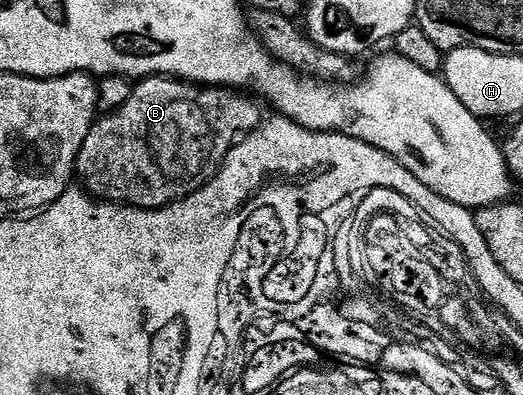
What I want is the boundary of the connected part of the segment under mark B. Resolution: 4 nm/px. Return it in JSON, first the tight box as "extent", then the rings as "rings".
{"extent":[75,75,264,211],"rings":[[[152,75],[150,79],[136,82],[131,89],[129,101],[121,105],[121,109],[104,114],[92,123],[85,137],[85,145],[81,145],[81,153],[75,162],[75,175],[83,178],[82,186],[88,195],[104,203],[122,203],[124,207],[140,207],[146,211],[156,211],[158,207],[168,207],[178,199],[192,195],[197,189],[204,187],[217,172],[225,157],[235,148],[240,138],[249,131],[255,131],[264,122],[264,108],[250,94],[240,93],[235,89],[225,87],[205,87],[194,83],[185,83],[181,79],[172,79],[166,75]]]}

